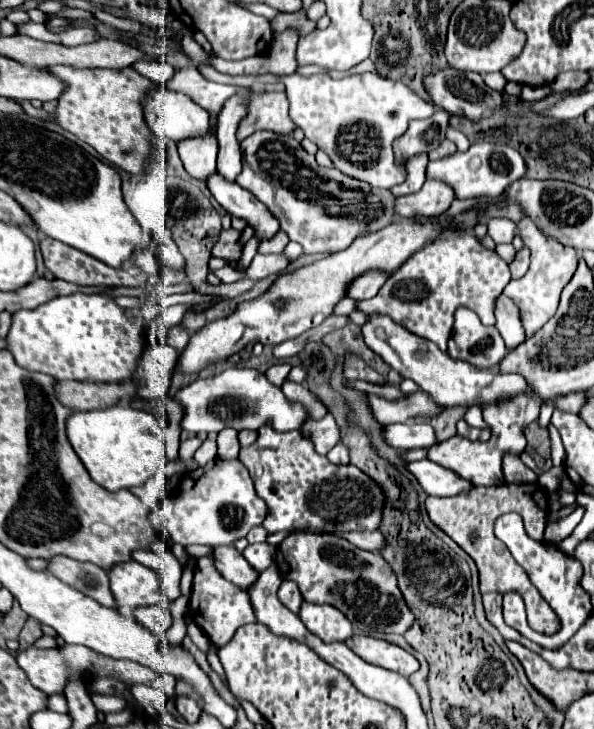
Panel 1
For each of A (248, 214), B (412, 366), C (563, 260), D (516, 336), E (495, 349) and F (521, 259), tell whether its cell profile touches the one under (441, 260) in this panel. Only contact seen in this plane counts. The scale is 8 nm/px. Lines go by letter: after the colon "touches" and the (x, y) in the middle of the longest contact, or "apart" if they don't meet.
A: apart
B: touches (409, 330)
C: touches (506, 285)
D: touches (495, 308)
E: touches (454, 321)
F: touches (509, 271)

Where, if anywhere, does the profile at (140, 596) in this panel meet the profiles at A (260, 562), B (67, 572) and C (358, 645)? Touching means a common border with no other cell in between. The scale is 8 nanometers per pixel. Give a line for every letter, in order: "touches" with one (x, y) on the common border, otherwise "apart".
A: apart
B: touches (110, 588)
C: apart

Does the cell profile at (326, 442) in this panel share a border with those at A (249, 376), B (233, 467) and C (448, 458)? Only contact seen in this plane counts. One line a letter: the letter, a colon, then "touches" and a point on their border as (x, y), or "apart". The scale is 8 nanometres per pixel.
A: touches (302, 423)
B: apart
C: apart

